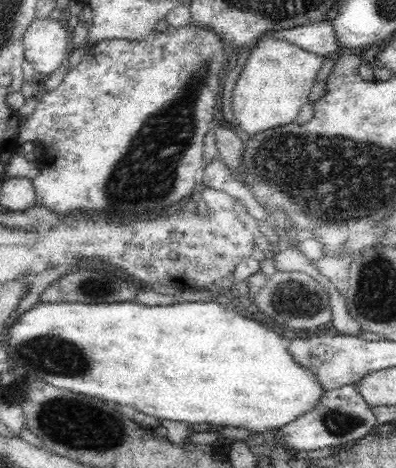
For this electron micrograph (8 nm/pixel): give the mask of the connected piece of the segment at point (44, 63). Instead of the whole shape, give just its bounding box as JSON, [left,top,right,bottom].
[23,20,70,76]

